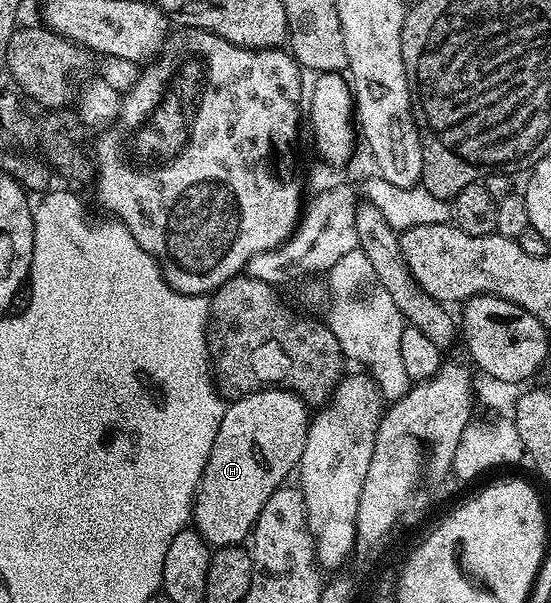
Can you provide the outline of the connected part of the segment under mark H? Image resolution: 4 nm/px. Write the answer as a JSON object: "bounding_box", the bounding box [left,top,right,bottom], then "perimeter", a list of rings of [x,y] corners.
{"bounding_box":[192,389,311,547],"perimeter":[[[260,389],[258,393],[249,393],[226,404],[219,435],[215,435],[215,443],[211,443],[211,455],[201,476],[197,496],[193,498],[192,524],[210,547],[241,545],[244,537],[246,540],[252,534],[259,511],[263,511],[263,503],[286,484],[285,476],[300,466],[310,420],[311,413],[305,402],[290,389]]]}

